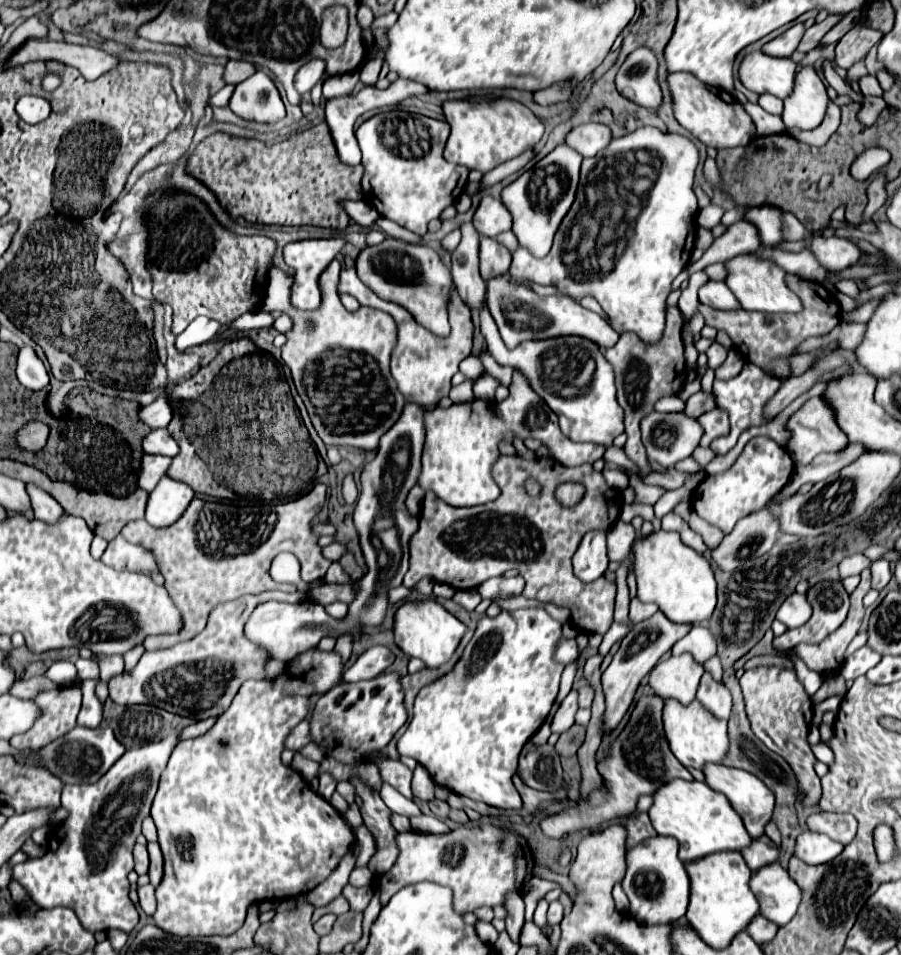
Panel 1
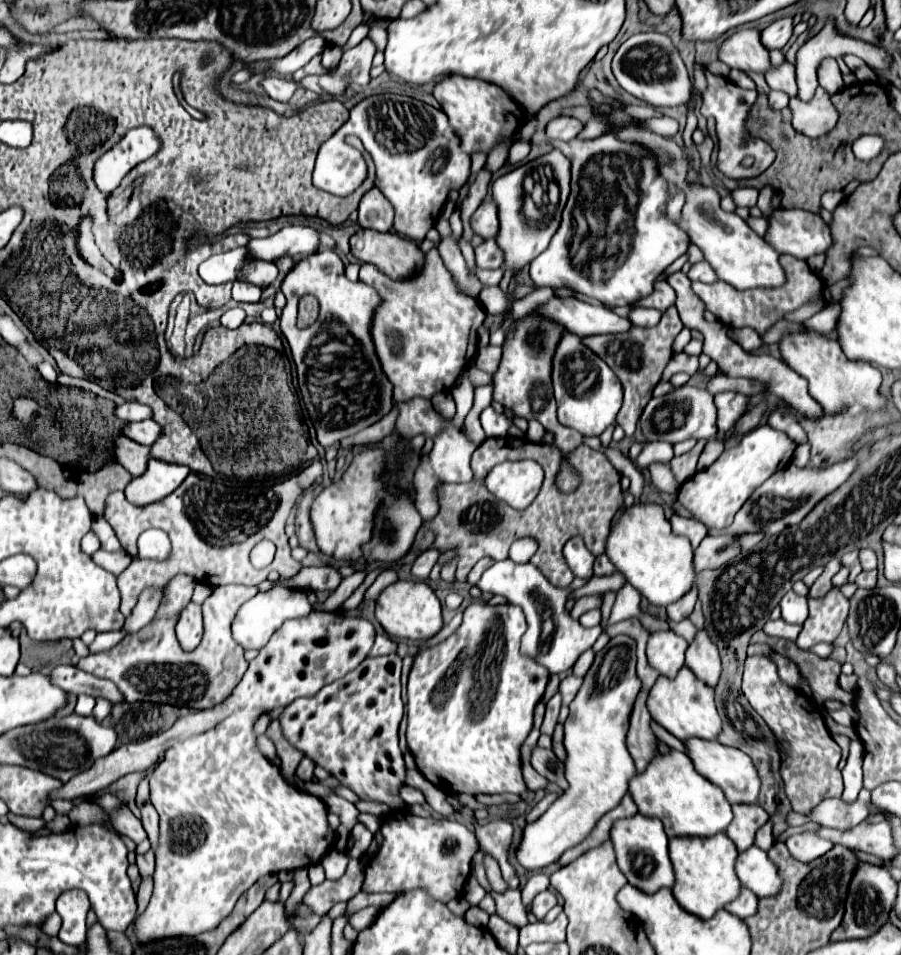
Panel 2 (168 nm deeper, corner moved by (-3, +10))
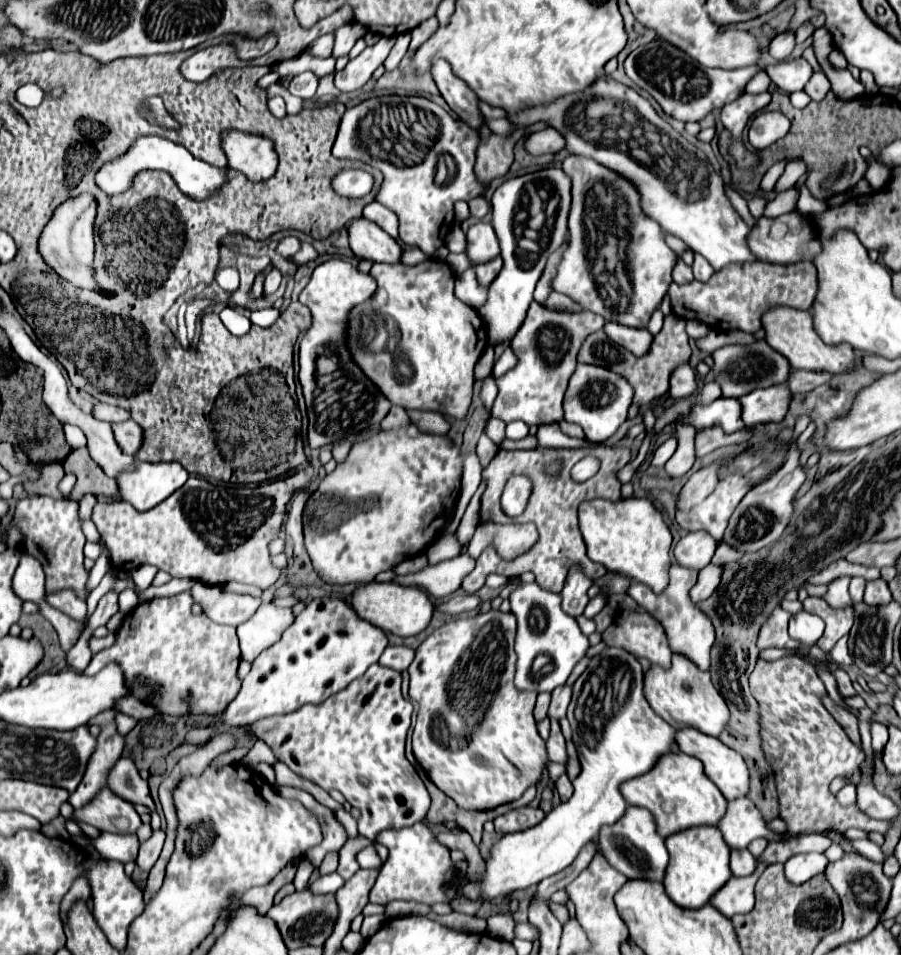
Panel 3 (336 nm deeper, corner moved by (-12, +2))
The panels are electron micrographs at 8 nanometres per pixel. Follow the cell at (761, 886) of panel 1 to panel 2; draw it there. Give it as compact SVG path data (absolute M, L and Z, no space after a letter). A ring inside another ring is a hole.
M750 847L748 851L740 853L736 861L736 875L740 877L744 887L754 891L762 899L778 895L784 883L780 879L776 863L772 863L768 853L760 847Z

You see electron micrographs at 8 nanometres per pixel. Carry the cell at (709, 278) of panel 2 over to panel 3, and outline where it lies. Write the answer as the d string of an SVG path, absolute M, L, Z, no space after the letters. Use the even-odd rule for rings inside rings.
M695 255L691 269L693 269L693 275L697 281L709 281L709 277L715 273L715 269L705 261L703 255Z

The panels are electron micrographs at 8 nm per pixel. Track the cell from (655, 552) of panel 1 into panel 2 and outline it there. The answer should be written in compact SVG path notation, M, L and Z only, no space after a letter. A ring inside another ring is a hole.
M634 505L630 507L618 525L610 529L606 541L606 555L616 565L616 569L632 583L642 597L646 597L652 605L668 607L676 603L684 593L692 591L696 585L698 573L692 567L694 549L686 537L678 537L672 533L672 527L660 505Z

